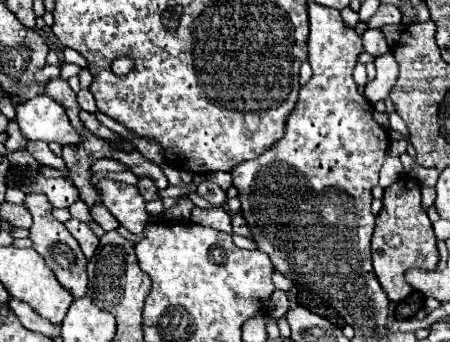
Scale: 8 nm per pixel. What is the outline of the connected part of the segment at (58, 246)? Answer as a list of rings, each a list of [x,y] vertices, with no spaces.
[[[28,194],[26,196],[26,208],[34,216],[34,224],[30,228],[32,248],[44,258],[46,266],[56,274],[60,284],[66,290],[70,290],[70,294],[74,298],[82,298],[88,290],[88,276],[86,276],[86,258],[84,258],[76,238],[68,232],[68,228],[62,222],[58,222],[52,216],[52,204],[48,202],[48,198],[44,194]]]

